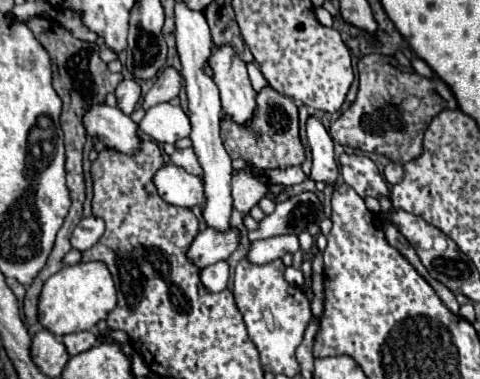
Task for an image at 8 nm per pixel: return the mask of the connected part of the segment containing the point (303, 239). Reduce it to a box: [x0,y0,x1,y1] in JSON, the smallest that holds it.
[298,231,314,261]

